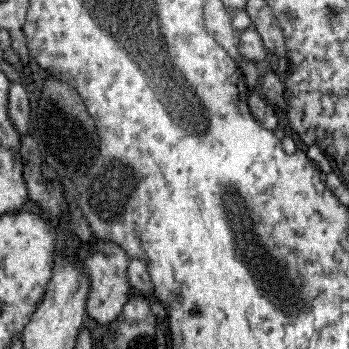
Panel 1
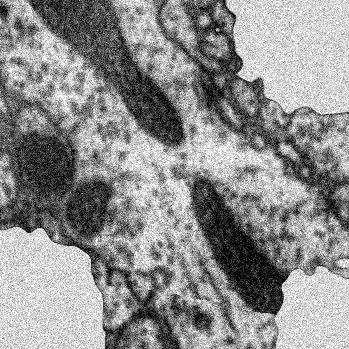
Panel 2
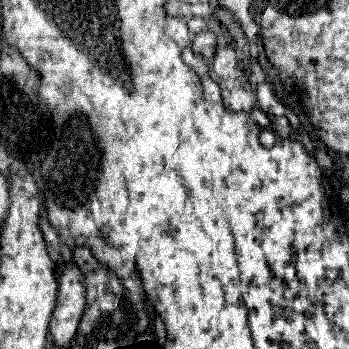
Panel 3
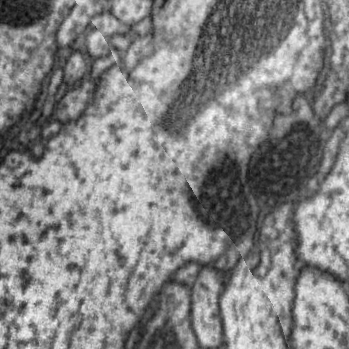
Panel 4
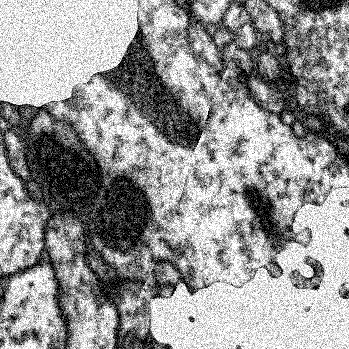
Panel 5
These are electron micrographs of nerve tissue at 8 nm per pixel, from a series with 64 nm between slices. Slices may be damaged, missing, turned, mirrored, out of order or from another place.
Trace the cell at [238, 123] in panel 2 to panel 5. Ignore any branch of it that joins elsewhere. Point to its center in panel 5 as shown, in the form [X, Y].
[268, 97]

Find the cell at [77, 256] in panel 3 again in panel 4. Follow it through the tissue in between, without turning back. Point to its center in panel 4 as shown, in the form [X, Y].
[187, 276]

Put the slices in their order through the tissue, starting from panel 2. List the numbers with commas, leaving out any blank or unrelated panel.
2, 1, 5, 4, 3

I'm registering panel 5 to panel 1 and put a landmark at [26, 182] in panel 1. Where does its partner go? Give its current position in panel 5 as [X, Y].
[37, 227]

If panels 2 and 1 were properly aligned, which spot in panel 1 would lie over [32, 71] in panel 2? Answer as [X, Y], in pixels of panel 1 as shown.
[67, 55]

